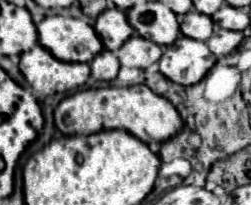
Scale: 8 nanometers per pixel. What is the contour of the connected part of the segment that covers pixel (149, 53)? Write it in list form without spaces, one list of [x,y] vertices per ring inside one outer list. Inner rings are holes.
[[[132,35],[118,51],[120,63],[126,67],[136,67],[136,69],[146,69],[152,63],[156,63],[160,57],[162,57],[160,47],[138,35]]]

